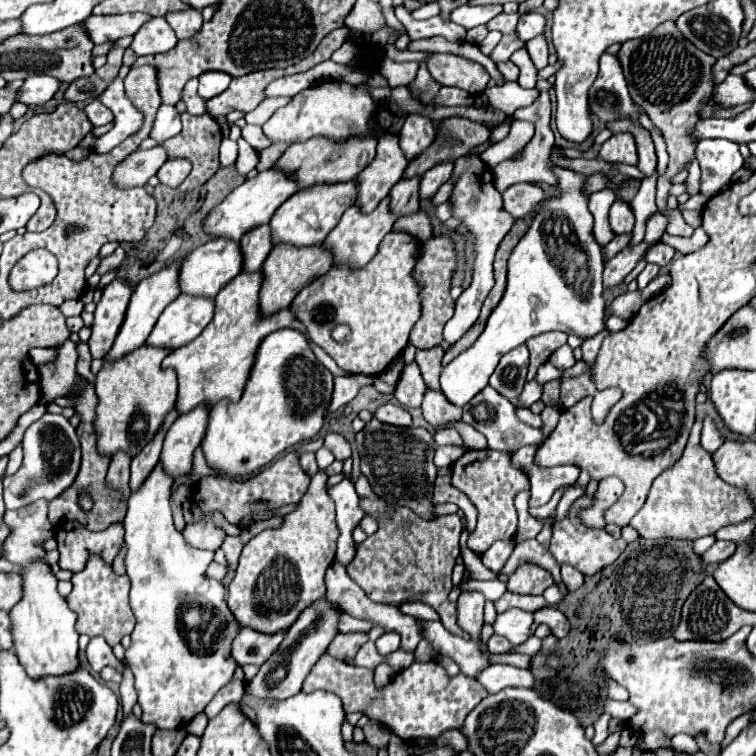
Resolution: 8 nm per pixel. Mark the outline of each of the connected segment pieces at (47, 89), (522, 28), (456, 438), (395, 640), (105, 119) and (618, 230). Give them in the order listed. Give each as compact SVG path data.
M32 75L20 89L20 101L26 105L44 105L60 89L60 81L50 75Z
M528 11L518 19L518 35L522 41L530 41L534 37L544 35L544 29L546 29L546 19L538 11Z
M452 429L452 431L436 431L434 441L436 441L438 445L458 445L458 447L464 447L462 437L458 435L456 429Z
M384 633L378 641L376 641L376 647L378 647L378 653L380 655L390 655L394 653L396 649L400 649L400 637L396 633Z
M96 101L96 103L88 103L88 105L84 107L84 111L86 111L86 115L88 115L88 119L92 121L94 127L102 127L102 125L114 121L112 111L110 111L106 105L102 105L100 101Z
M614 201L608 217L610 227L616 235L630 233L634 229L634 213L624 201Z

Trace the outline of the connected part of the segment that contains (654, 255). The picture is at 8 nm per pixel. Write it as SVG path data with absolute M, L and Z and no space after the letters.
M658 243L656 247L648 249L648 255L644 259L646 259L646 263L654 263L654 265L658 265L662 269L662 267L670 265L672 257L674 257L674 249L670 245L666 245L666 243Z

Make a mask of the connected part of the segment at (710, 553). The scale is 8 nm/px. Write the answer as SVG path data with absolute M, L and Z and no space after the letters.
M716 541L704 555L702 555L702 561L704 565L714 565L714 563L722 563L726 561L732 553L734 553L736 545L732 541Z

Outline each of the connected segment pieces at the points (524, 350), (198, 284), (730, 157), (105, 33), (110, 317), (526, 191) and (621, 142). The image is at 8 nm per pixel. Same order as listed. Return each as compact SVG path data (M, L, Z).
M520 345L500 359L488 385L494 387L508 401L516 403L526 383L526 369L528 369L528 347Z
M212 239L208 243L204 243L202 247L198 247L196 251L188 253L188 257L184 259L182 271L180 271L182 293L216 297L218 291L242 271L242 263L244 263L244 257L242 257L240 245L236 241L232 241L232 239Z
M704 139L696 149L698 163L702 167L702 185L700 193L714 197L732 183L732 175L744 165L744 159L738 151L738 143L728 139Z
M144 13L90 15L84 23L84 31L88 33L88 37L94 45L102 45L112 39L136 35L140 25L144 25L148 19L150 19L150 15L144 15Z
M114 279L102 291L102 299L96 305L96 313L94 313L92 337L88 341L94 359L104 359L106 353L112 349L114 339L124 323L126 307L132 291L134 291L132 283L126 283L124 279Z
M518 183L508 187L502 193L502 199L504 199L504 209L514 219L520 219L528 215L544 199L544 191L532 183Z
M616 133L612 135L602 147L600 147L600 159L608 163L626 163L637 165L638 155L635 139L628 133Z

